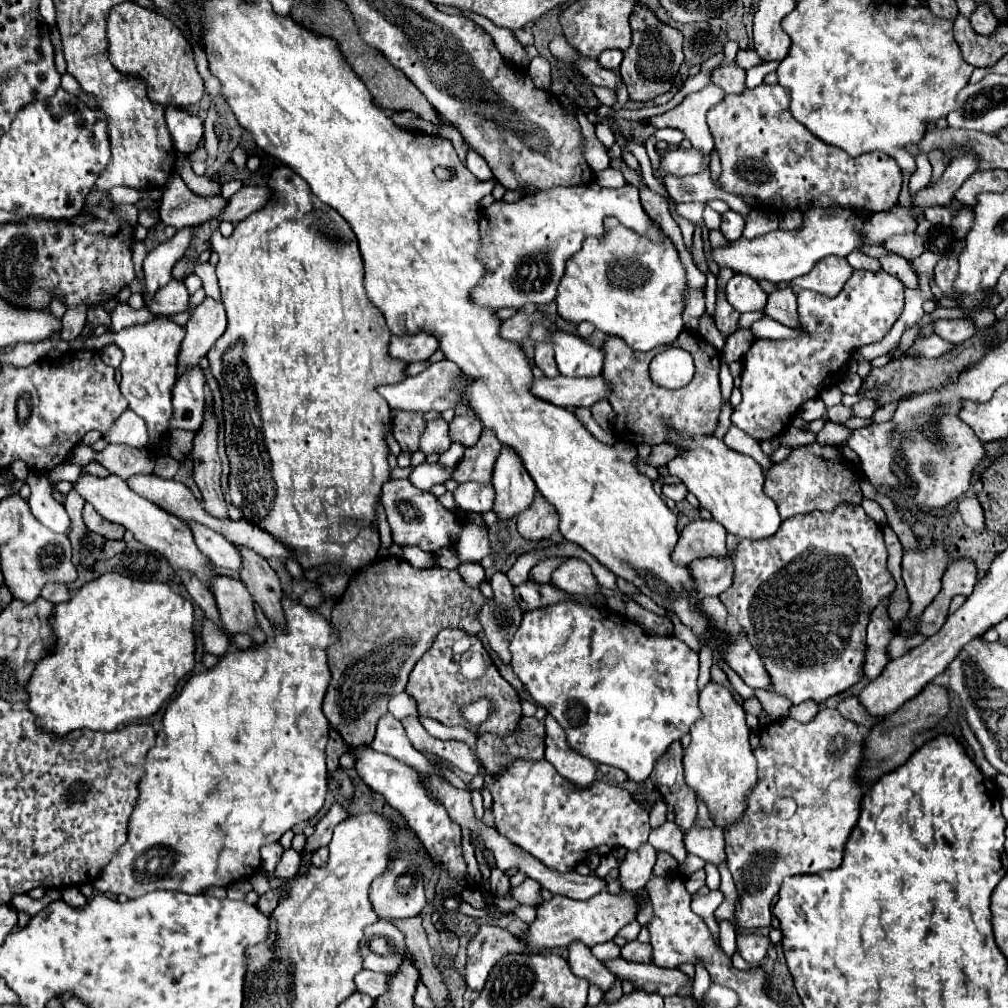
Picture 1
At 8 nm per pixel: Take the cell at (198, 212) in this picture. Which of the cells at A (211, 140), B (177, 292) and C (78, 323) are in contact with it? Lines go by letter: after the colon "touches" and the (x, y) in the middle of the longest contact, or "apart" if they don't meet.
A: apart
B: apart
C: apart

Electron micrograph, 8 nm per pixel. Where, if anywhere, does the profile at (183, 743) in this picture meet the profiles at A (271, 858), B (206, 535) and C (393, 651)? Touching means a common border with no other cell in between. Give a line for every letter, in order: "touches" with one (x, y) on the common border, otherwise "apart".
A: touches (260, 849)
B: apart
C: touches (331, 672)

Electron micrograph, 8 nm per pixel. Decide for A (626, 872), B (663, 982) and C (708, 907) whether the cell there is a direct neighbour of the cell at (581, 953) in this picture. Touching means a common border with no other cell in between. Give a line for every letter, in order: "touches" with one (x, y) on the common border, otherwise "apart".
A: apart
B: touches (608, 969)
C: apart

